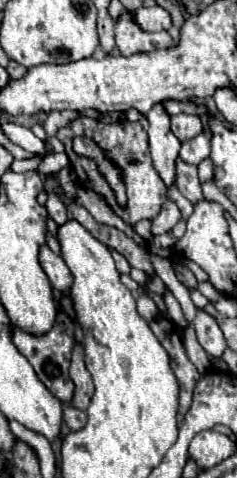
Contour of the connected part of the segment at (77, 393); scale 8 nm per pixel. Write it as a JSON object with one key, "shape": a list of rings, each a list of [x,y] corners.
{"shape":[[[76,345],[72,351],[72,361],[70,361],[70,379],[74,381],[74,397],[72,405],[76,409],[86,409],[90,403],[90,397],[94,393],[94,385],[90,379],[90,373],[84,367],[84,349],[82,345]]]}

